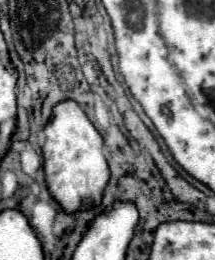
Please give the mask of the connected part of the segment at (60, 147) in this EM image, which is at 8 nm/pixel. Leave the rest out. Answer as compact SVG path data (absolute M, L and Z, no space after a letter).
M71 98L57 102L43 132L43 168L49 194L63 206L65 212L101 204L101 194L109 180L109 166L103 156L103 138L81 106Z

